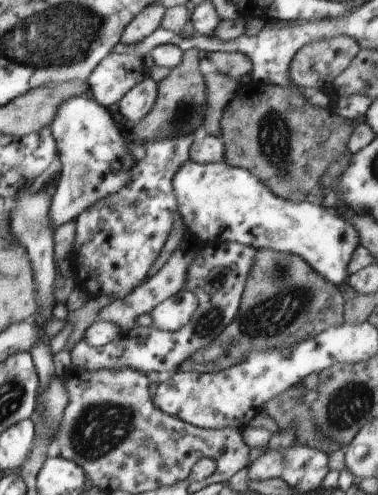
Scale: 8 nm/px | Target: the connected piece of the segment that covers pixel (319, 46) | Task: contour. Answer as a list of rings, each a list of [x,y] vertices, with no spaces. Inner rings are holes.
[[[348,35],[308,43],[290,62],[290,81],[296,87],[324,90],[352,63],[359,49],[357,40]]]

